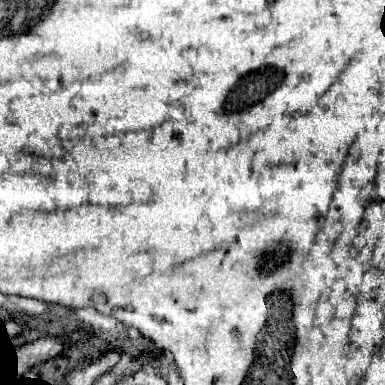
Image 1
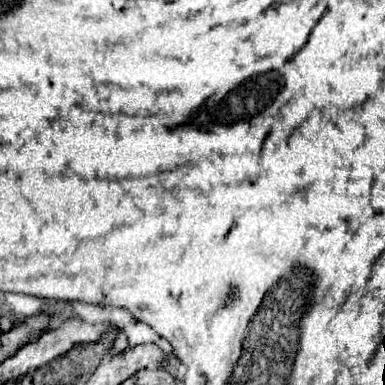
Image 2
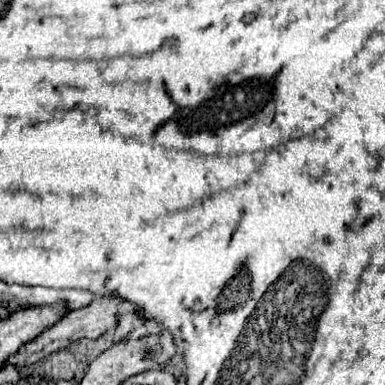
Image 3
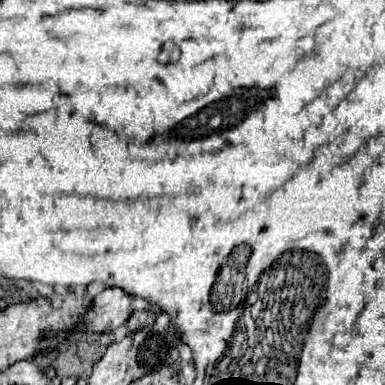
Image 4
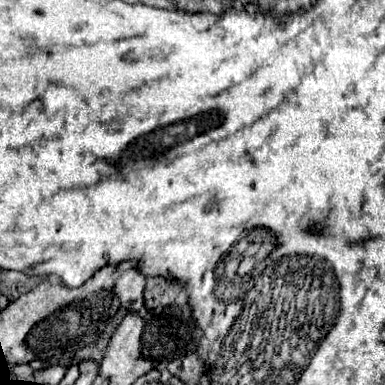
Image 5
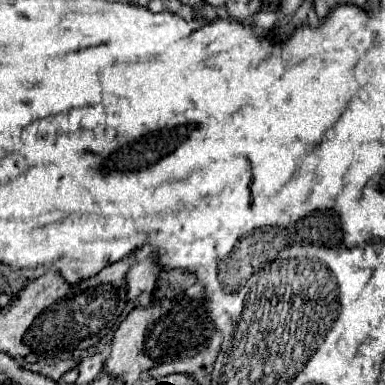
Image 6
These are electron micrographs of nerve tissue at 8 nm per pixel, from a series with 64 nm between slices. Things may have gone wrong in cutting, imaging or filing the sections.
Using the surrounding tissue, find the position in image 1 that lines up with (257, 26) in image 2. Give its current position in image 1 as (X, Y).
(252, 24)

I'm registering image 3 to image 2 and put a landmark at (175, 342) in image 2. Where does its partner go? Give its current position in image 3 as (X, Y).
(171, 342)

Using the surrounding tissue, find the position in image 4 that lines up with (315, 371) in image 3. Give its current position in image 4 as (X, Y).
(305, 369)

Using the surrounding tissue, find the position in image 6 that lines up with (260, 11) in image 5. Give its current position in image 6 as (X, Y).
(259, 14)

